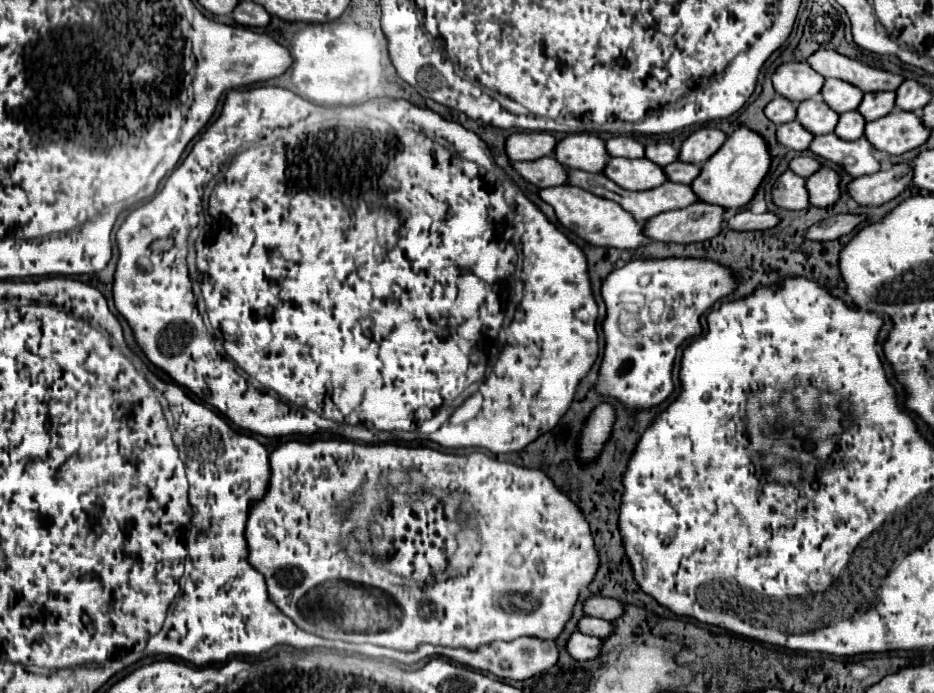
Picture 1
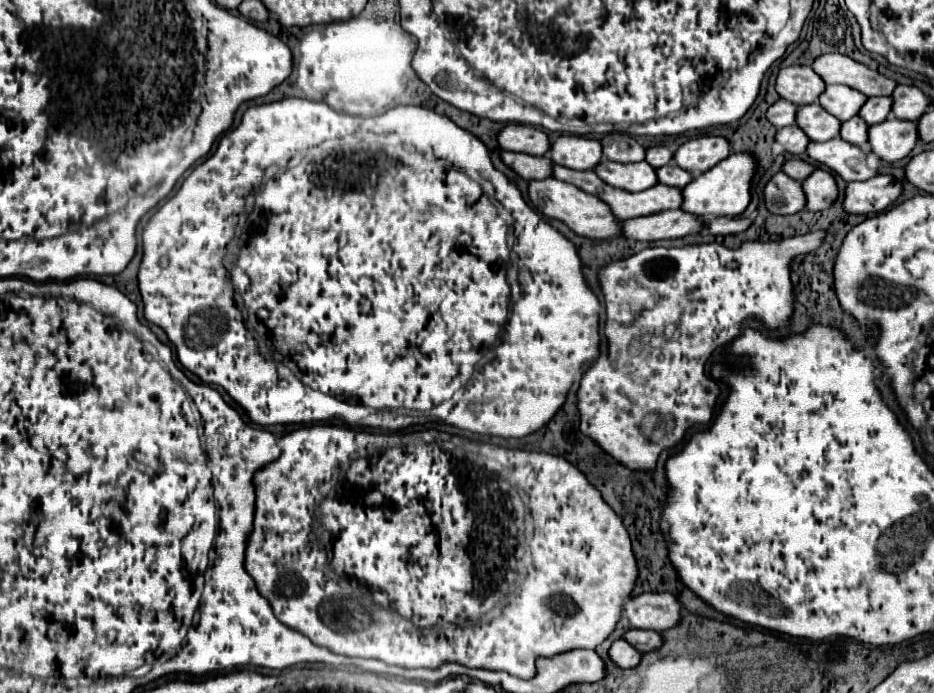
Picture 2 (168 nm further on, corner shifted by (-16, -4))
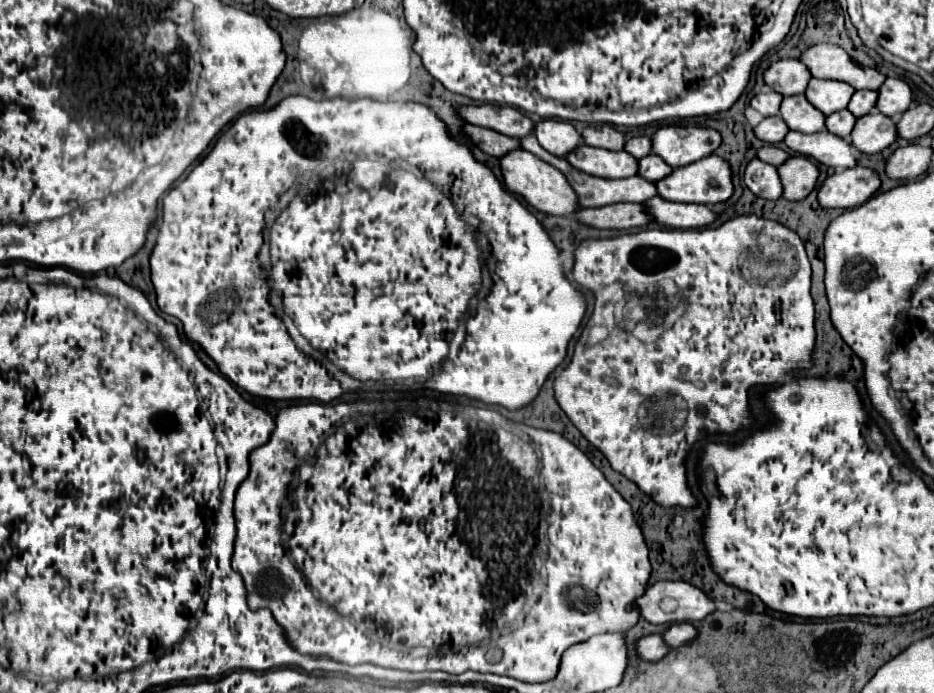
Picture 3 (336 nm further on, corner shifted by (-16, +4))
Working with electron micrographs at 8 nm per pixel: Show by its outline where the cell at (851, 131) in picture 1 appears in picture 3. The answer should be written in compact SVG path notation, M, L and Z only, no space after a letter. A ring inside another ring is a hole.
M840 110L840 112L834 112L834 114L826 116L828 132L836 132L836 136L842 136L842 138L850 136L854 124L856 124L856 118L848 110Z

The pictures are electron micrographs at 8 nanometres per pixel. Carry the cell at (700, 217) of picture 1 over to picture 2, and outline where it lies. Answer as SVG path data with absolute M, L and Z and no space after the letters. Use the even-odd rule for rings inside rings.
M662 210L650 216L628 218L620 222L622 236L634 240L668 240L700 232L704 226L698 218L680 210Z

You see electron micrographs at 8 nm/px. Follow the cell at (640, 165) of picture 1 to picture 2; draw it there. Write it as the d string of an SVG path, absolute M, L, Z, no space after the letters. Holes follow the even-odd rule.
M600 160L596 164L594 172L610 186L616 186L620 190L638 192L642 188L650 188L658 184L656 170L648 162L636 162L636 164L622 164L622 162L610 162Z

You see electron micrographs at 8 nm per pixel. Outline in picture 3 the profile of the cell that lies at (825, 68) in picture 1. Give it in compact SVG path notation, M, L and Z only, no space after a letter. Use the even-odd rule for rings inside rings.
M816 44L808 48L800 58L814 78L842 80L854 86L856 90L868 88L878 90L884 84L886 76L876 68L864 68L856 64L848 52L836 44Z

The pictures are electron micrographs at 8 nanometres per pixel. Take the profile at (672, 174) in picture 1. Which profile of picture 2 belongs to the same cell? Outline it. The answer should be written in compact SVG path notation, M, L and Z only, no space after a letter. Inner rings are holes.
M666 164L662 168L656 168L656 176L660 184L674 186L674 188L684 188L692 180L690 174L686 174L682 168L676 168L676 164Z

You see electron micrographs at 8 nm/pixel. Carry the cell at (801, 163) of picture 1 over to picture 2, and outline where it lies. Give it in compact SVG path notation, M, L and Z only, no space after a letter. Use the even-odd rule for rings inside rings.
M792 158L792 160L786 160L784 166L782 166L782 172L794 180L804 180L812 174L814 166L804 162L804 160L798 160L798 158Z

